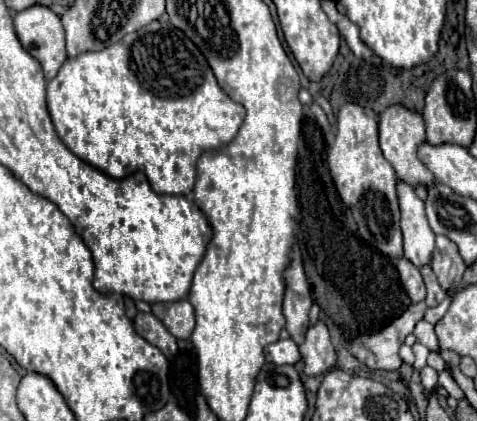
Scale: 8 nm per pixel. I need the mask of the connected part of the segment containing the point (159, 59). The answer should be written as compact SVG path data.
M152 21L144 29L138 29L130 35L126 35L124 41L110 45L108 49L88 51L88 53L82 53L74 59L66 59L66 63L60 67L58 75L48 83L46 103L48 103L50 117L54 121L56 133L62 137L62 141L68 145L68 149L72 149L72 153L76 153L82 161L88 161L92 167L108 173L114 179L124 179L124 177L130 177L130 173L138 173L138 171L146 173L150 185L156 189L156 193L162 193L162 195L190 195L192 185L196 181L196 161L198 161L198 157L206 151L220 149L220 147L228 145L236 137L236 133L238 133L238 129L244 121L244 107L240 103L232 101L224 93L224 89L220 89L210 65L206 63L204 55L200 53L200 49L180 29L172 27L170 23L160 23L160 21Z

